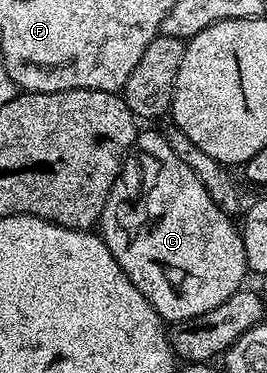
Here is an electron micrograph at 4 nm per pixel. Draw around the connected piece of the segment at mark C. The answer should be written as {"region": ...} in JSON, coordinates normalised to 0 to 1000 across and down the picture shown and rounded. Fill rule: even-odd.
{"region":[[[521,349],[502,373],[502,391],[487,413],[472,418],[472,434],[457,442],[457,461],[446,464],[438,485],[419,496],[419,517],[404,528],[375,590],[375,627],[382,643],[404,657],[419,689],[434,689],[449,721],[464,721],[464,732],[479,732],[479,753],[494,753],[494,764],[509,764],[509,775],[524,775],[524,786],[539,786],[539,796],[569,818],[569,828],[584,828],[592,847],[637,871],[719,850],[749,850],[764,839],[779,839],[779,828],[809,828],[809,818],[839,818],[839,807],[854,807],[869,796],[869,786],[910,777],[918,759],[906,756],[918,753],[921,737],[929,740],[903,617],[884,606],[880,590],[816,558],[809,539],[794,539],[794,528],[779,528],[779,507],[764,507],[764,496],[749,496],[749,475],[734,475],[734,464],[719,464],[719,453],[704,453],[704,442],[689,442],[689,432],[674,432],[674,421],[659,421],[644,389],[629,389],[622,365],[603,349]]]}

